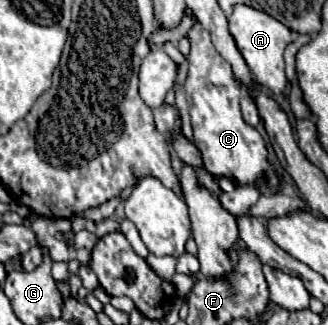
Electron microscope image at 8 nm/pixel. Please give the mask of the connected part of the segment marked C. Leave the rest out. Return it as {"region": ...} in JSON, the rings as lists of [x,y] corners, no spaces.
{"region":[[[195,21],[187,31],[187,39],[191,43],[191,51],[187,55],[189,73],[185,81],[185,93],[189,103],[193,139],[203,153],[207,169],[217,177],[235,177],[239,185],[247,185],[265,173],[269,187],[277,187],[279,179],[275,177],[273,165],[267,161],[267,147],[263,137],[241,117],[241,85],[235,81],[231,65],[217,53],[211,43],[211,35],[201,27],[199,21]]]}

